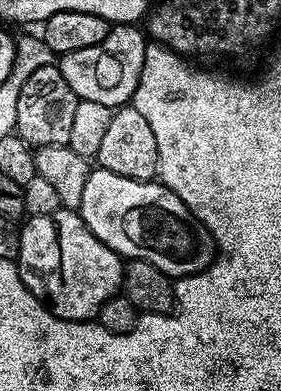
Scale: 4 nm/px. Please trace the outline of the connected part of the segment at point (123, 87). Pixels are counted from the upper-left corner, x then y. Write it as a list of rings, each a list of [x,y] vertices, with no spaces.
[[[132,23],[113,24],[102,43],[94,43],[94,47],[82,47],[82,51],[70,51],[59,58],[62,79],[70,83],[70,91],[74,91],[81,101],[113,107],[124,107],[131,102],[148,50],[145,34],[141,30],[140,34],[136,28]]]

